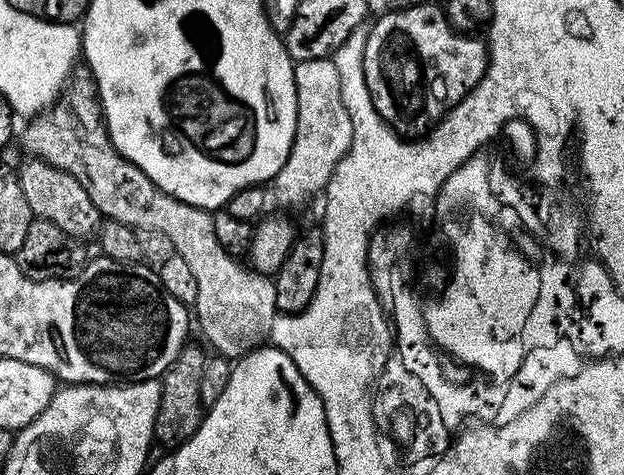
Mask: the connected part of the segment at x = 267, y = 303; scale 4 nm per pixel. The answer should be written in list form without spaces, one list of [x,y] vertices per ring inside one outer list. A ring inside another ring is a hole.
[[[75,67],[58,99],[27,124],[30,125],[20,132],[26,154],[47,160],[56,166],[56,170],[72,174],[72,178],[88,190],[88,198],[96,202],[105,219],[126,224],[135,230],[147,228],[168,234],[168,242],[172,242],[176,255],[188,262],[196,278],[193,307],[198,311],[198,324],[217,355],[241,358],[269,341],[272,322],[279,315],[273,279],[226,253],[224,246],[216,242],[212,215],[207,209],[172,198],[114,149],[102,119],[98,87],[90,77],[89,68]]]

